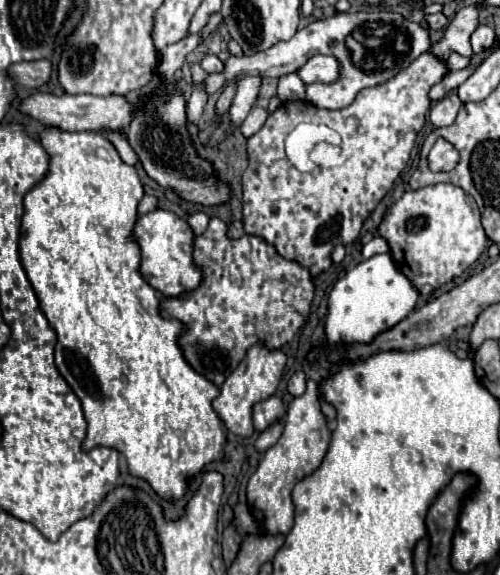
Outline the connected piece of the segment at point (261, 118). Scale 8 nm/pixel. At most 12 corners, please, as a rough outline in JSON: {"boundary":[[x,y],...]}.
{"boundary":[[253,107],[241,125],[241,133],[251,137],[269,117],[263,107]]}

